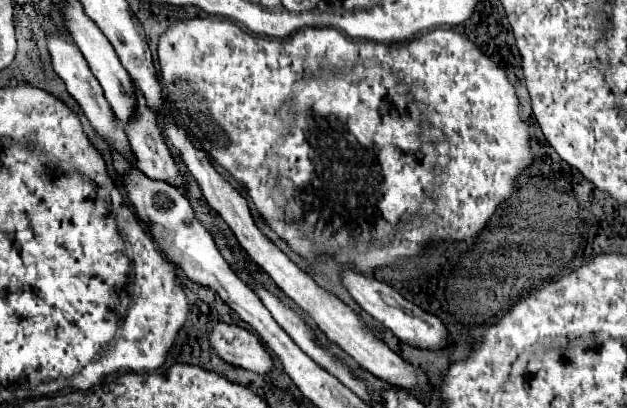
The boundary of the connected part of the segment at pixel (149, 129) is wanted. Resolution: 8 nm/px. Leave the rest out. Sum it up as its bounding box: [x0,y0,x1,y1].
[126,90,188,190]

